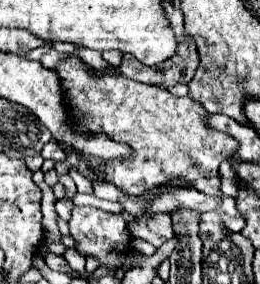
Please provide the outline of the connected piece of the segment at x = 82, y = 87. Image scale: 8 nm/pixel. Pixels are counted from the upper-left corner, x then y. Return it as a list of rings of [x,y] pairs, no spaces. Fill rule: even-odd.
[[[79,57],[61,61],[55,71],[59,71],[59,77],[65,83],[71,119],[79,131],[105,131],[107,135],[115,137],[115,141],[125,141],[133,147],[133,155],[129,159],[115,159],[107,165],[95,157],[81,159],[71,147],[65,147],[69,157],[55,165],[59,175],[67,173],[69,167],[77,167],[85,177],[93,179],[95,175],[87,173],[87,167],[91,165],[103,171],[105,177],[109,177],[119,189],[135,195],[173,179],[185,179],[191,187],[205,195],[221,195],[219,163],[237,157],[239,145],[235,139],[231,139],[231,135],[223,135],[205,127],[207,111],[203,111],[203,107],[189,95],[173,97],[155,85],[143,85],[123,75],[109,77],[99,71],[97,75],[89,75]]]

